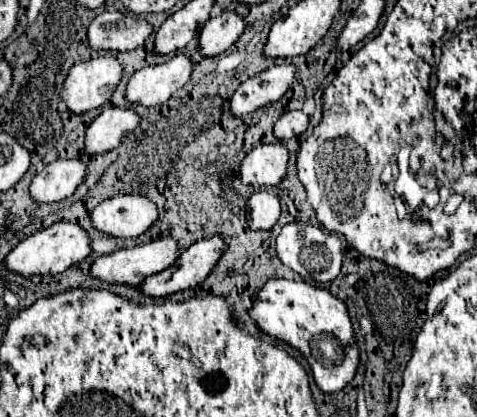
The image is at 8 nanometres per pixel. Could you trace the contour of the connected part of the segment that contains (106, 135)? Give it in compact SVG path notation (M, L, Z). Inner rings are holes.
M105 108L87 128L85 152L101 154L117 148L141 120L143 118L131 108Z

